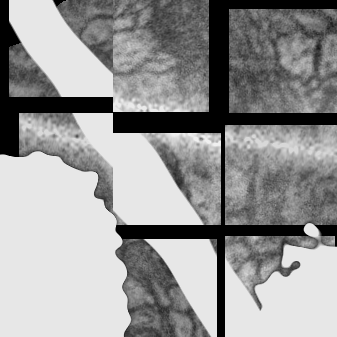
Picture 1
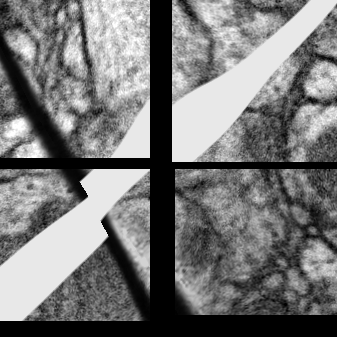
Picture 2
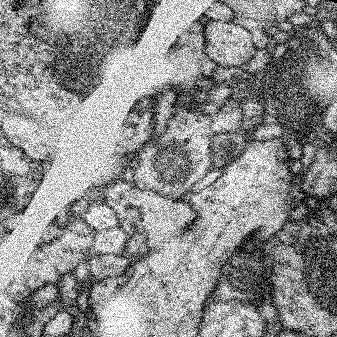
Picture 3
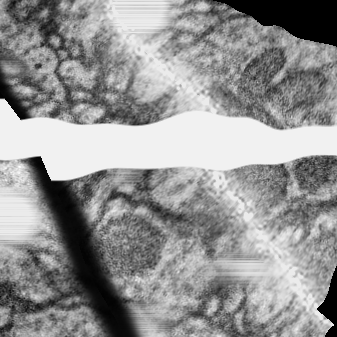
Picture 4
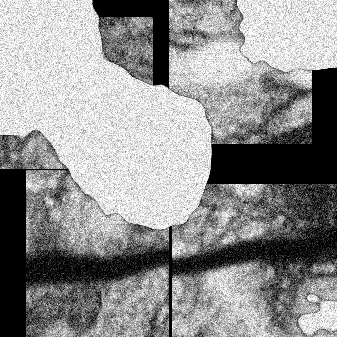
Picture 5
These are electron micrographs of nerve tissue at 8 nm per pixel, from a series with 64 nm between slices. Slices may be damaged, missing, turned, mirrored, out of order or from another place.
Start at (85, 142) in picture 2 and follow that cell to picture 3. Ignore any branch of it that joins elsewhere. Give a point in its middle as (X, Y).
(135, 246)

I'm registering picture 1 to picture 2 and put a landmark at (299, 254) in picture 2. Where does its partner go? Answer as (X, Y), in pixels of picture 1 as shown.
(289, 74)

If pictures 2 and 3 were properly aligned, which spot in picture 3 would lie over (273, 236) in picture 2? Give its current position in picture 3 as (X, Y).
(280, 186)

